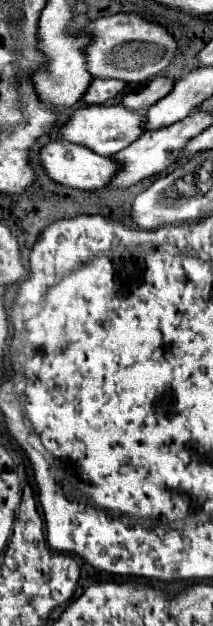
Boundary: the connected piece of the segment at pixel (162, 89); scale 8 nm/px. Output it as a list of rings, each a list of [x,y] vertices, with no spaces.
[[[156,76],[154,80],[150,80],[140,90],[126,94],[124,96],[124,106],[128,106],[130,110],[136,110],[136,112],[144,112],[152,104],[156,104],[158,100],[162,100],[164,96],[168,96],[172,88],[174,88],[174,80],[172,78]]]

